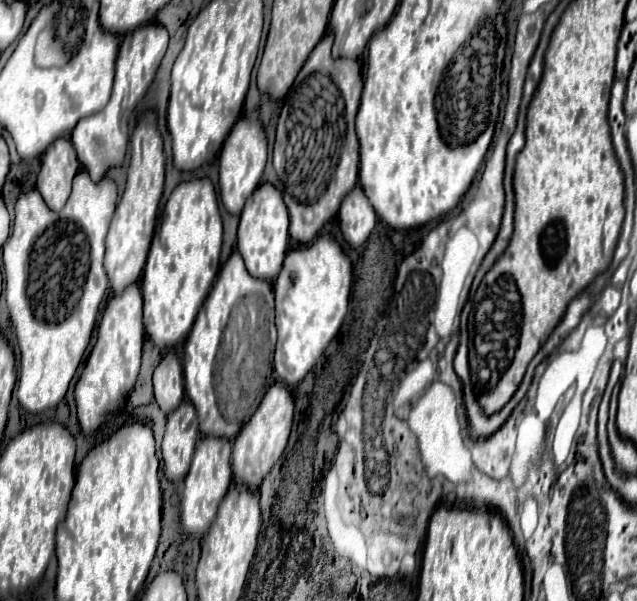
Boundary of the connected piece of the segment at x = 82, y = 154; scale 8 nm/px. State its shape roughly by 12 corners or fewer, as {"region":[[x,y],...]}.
{"region":[[161,24],[125,34],[113,92],[71,132],[93,180],[121,164],[129,122],[167,50]]}

